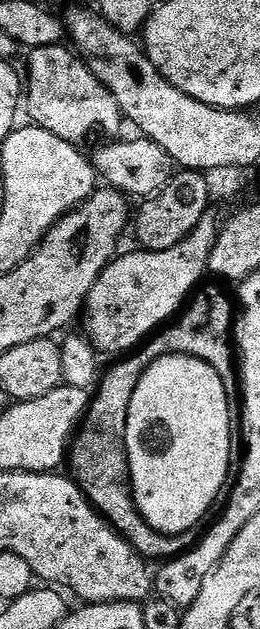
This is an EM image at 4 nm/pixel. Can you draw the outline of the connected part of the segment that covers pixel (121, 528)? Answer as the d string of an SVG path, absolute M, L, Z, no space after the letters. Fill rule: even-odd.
M207 286L198 289L192 295L191 301L180 315L181 322L174 321L164 331L166 343L163 339L154 337L147 344L147 354L145 354L147 358L127 364L131 368L129 374L127 372L119 374L119 360L108 367L111 378L107 377L107 382L98 381L91 398L95 408L86 410L79 429L71 439L67 451L67 467L69 466L70 470L68 473L85 493L90 506L100 512L105 521L122 538L126 538L129 534L129 502L133 499L133 491L124 488L125 475L129 473L127 416L131 408L131 396L135 396L135 390L131 388L137 387L142 374L149 366L145 360L153 362L157 358L164 358L170 350L175 354L190 354L192 358L203 358L211 364L211 368L215 368L215 372L219 372L230 403L237 404L242 401L241 375L238 363L235 361L235 302L234 299L232 302L219 287ZM131 372L140 372L140 374L131 374Z

